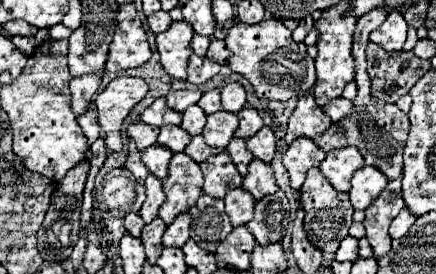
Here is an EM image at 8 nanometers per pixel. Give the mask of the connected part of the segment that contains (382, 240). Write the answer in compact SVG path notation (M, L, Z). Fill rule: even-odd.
M402 176L388 182L388 186L380 192L380 196L374 200L370 208L366 208L366 238L374 250L374 256L380 258L390 252L390 234L388 226L396 218L396 214L404 208L402 200L402 188L400 188Z

